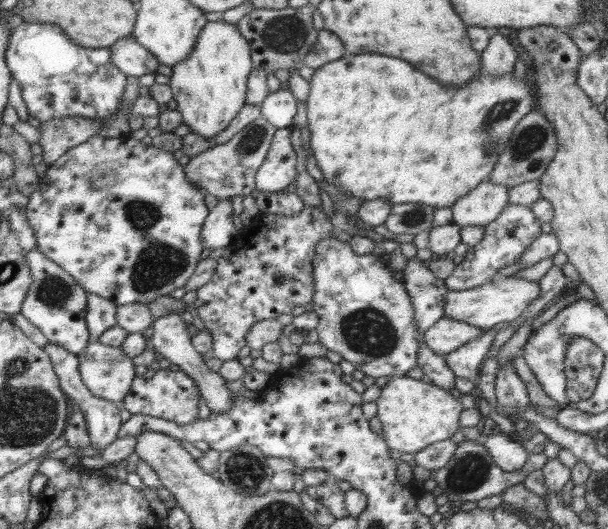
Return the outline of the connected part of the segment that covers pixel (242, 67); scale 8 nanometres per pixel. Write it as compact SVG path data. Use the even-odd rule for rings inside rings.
M210 20L202 27L190 55L173 66L169 85L183 124L190 126L191 132L212 140L244 106L248 76L254 68L250 50L237 25Z

